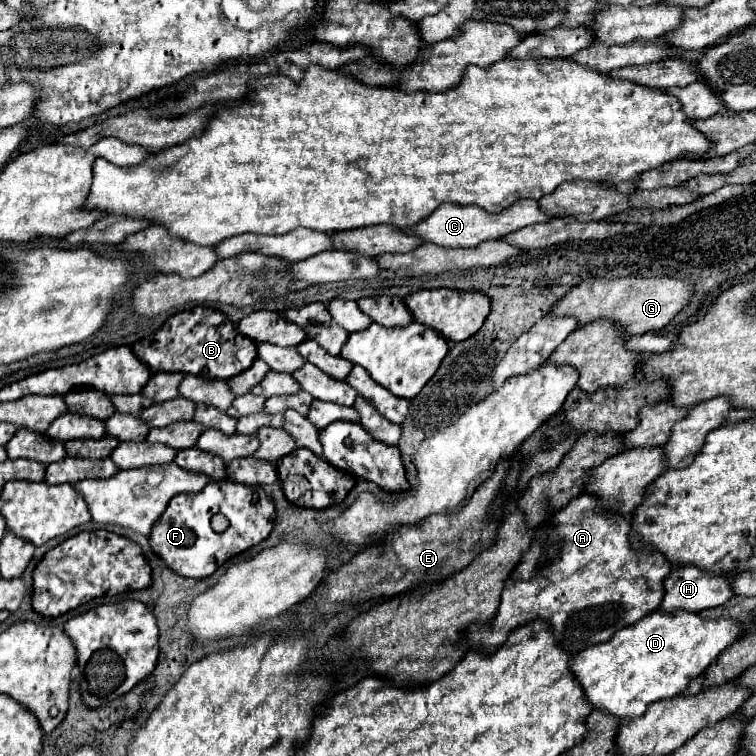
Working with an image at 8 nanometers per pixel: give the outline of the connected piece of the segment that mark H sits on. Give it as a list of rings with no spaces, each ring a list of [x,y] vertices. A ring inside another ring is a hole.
[[[691,565],[677,567],[665,577],[665,595],[659,611],[699,613],[703,609],[719,607],[731,597],[731,577],[711,575],[705,573],[705,569],[697,569]]]

